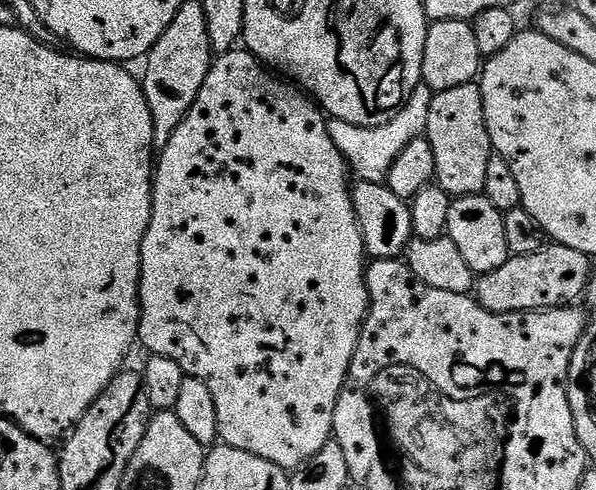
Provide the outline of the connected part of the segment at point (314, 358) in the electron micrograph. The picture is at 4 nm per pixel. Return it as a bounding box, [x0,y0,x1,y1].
[138,48,371,472]

